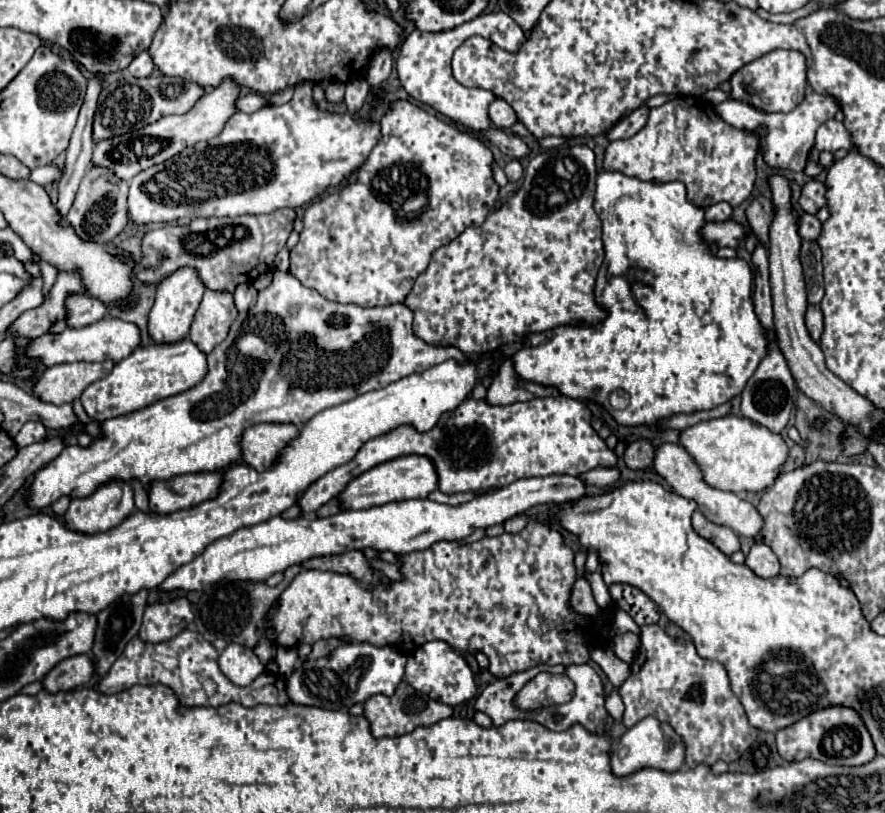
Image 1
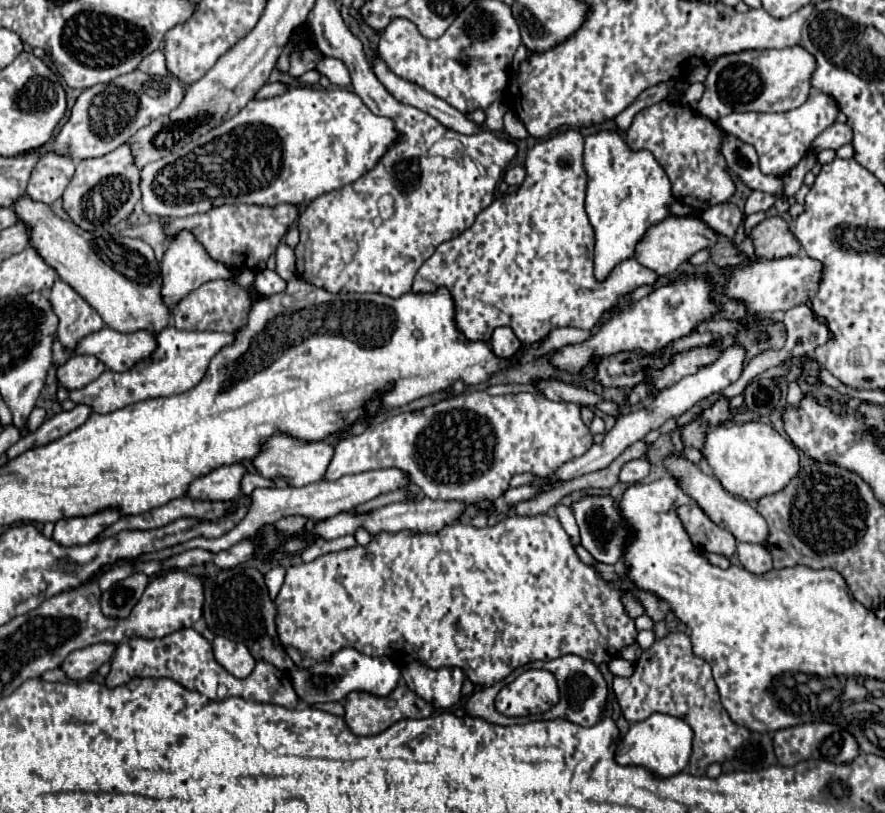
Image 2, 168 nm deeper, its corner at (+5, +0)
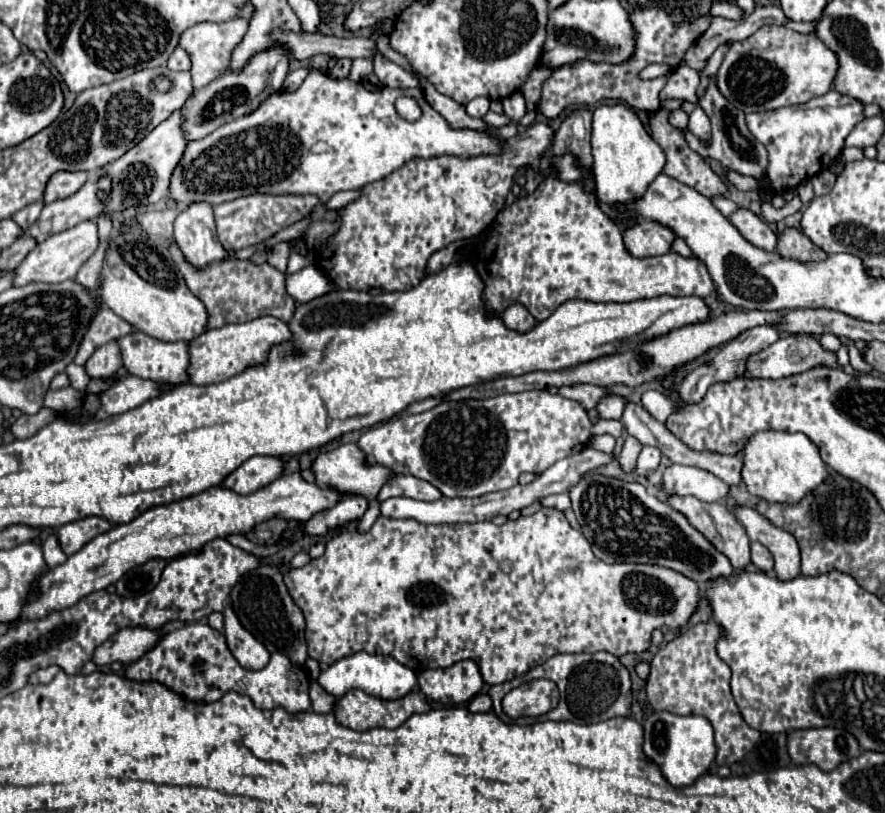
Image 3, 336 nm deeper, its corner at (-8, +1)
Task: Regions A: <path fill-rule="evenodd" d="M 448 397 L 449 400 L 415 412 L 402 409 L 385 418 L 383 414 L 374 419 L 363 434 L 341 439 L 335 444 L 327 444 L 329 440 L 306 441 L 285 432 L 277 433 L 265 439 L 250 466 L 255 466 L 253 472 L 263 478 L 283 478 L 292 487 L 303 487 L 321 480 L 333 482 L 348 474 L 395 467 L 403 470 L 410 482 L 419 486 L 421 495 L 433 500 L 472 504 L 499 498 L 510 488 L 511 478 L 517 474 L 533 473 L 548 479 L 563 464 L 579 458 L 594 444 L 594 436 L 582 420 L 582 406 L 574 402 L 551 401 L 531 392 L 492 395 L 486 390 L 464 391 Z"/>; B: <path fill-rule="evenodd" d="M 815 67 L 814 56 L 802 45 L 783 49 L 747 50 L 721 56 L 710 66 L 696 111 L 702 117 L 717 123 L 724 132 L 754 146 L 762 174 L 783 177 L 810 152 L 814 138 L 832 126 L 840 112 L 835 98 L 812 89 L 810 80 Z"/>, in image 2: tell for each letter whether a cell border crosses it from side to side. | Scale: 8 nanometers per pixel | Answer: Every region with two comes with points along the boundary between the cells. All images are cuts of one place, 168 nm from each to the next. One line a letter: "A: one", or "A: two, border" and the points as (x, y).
A: two, border (334, 444), (332, 456), (322, 479)
B: two, border (812, 89), (802, 104), (792, 109), (779, 112), (733, 111), (725, 114), (715, 122)

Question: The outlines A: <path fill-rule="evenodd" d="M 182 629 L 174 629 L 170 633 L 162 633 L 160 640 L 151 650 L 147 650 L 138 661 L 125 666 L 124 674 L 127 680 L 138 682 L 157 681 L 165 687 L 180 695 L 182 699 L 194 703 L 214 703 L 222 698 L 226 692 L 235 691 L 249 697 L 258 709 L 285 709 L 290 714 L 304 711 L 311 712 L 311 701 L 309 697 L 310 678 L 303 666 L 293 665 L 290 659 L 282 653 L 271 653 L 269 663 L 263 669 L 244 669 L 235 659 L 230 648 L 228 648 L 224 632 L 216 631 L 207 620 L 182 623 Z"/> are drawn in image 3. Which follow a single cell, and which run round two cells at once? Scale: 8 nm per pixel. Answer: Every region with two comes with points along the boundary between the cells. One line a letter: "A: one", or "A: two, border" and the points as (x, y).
A: one

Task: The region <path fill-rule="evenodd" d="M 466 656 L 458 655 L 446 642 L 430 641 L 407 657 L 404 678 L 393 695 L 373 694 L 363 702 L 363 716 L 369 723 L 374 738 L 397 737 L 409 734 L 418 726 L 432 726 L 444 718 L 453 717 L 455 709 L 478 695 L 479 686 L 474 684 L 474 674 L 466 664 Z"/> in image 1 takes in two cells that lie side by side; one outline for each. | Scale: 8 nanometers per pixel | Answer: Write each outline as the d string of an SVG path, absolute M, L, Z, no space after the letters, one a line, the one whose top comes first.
M430 641L407 657L404 679L418 692L427 694L435 701L443 702L454 709L478 695L479 686L474 684L474 674L466 664L466 656L458 655L446 642Z
M403 678L393 695L373 694L363 702L363 716L374 738L397 737L409 734L418 726L432 726L444 718L453 717L455 709L418 692Z

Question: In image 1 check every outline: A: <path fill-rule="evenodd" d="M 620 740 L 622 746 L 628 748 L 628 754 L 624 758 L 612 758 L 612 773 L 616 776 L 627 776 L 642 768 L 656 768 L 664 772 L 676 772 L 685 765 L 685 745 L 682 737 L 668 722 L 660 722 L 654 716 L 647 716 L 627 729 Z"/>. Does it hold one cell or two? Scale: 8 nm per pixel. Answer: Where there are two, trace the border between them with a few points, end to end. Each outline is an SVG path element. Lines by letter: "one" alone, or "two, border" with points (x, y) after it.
A: one

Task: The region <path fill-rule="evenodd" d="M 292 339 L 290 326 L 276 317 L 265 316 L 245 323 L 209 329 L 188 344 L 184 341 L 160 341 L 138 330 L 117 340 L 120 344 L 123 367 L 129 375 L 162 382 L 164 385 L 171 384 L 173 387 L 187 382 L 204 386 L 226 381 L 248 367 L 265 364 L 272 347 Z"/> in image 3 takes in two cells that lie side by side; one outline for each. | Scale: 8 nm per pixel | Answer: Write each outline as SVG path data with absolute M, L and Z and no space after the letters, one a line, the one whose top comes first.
M271 316L209 329L187 344L190 355L190 366L187 369L190 377L189 382L204 386L226 381L234 375L239 375L248 367L265 364L268 352L271 351L272 347L292 341L292 339L293 334L290 326Z
M138 330L117 340L120 344L123 367L129 375L162 382L164 385L171 384L172 387L189 382L187 369L190 366L190 355L186 342L160 341L160 339L155 339L155 337Z

